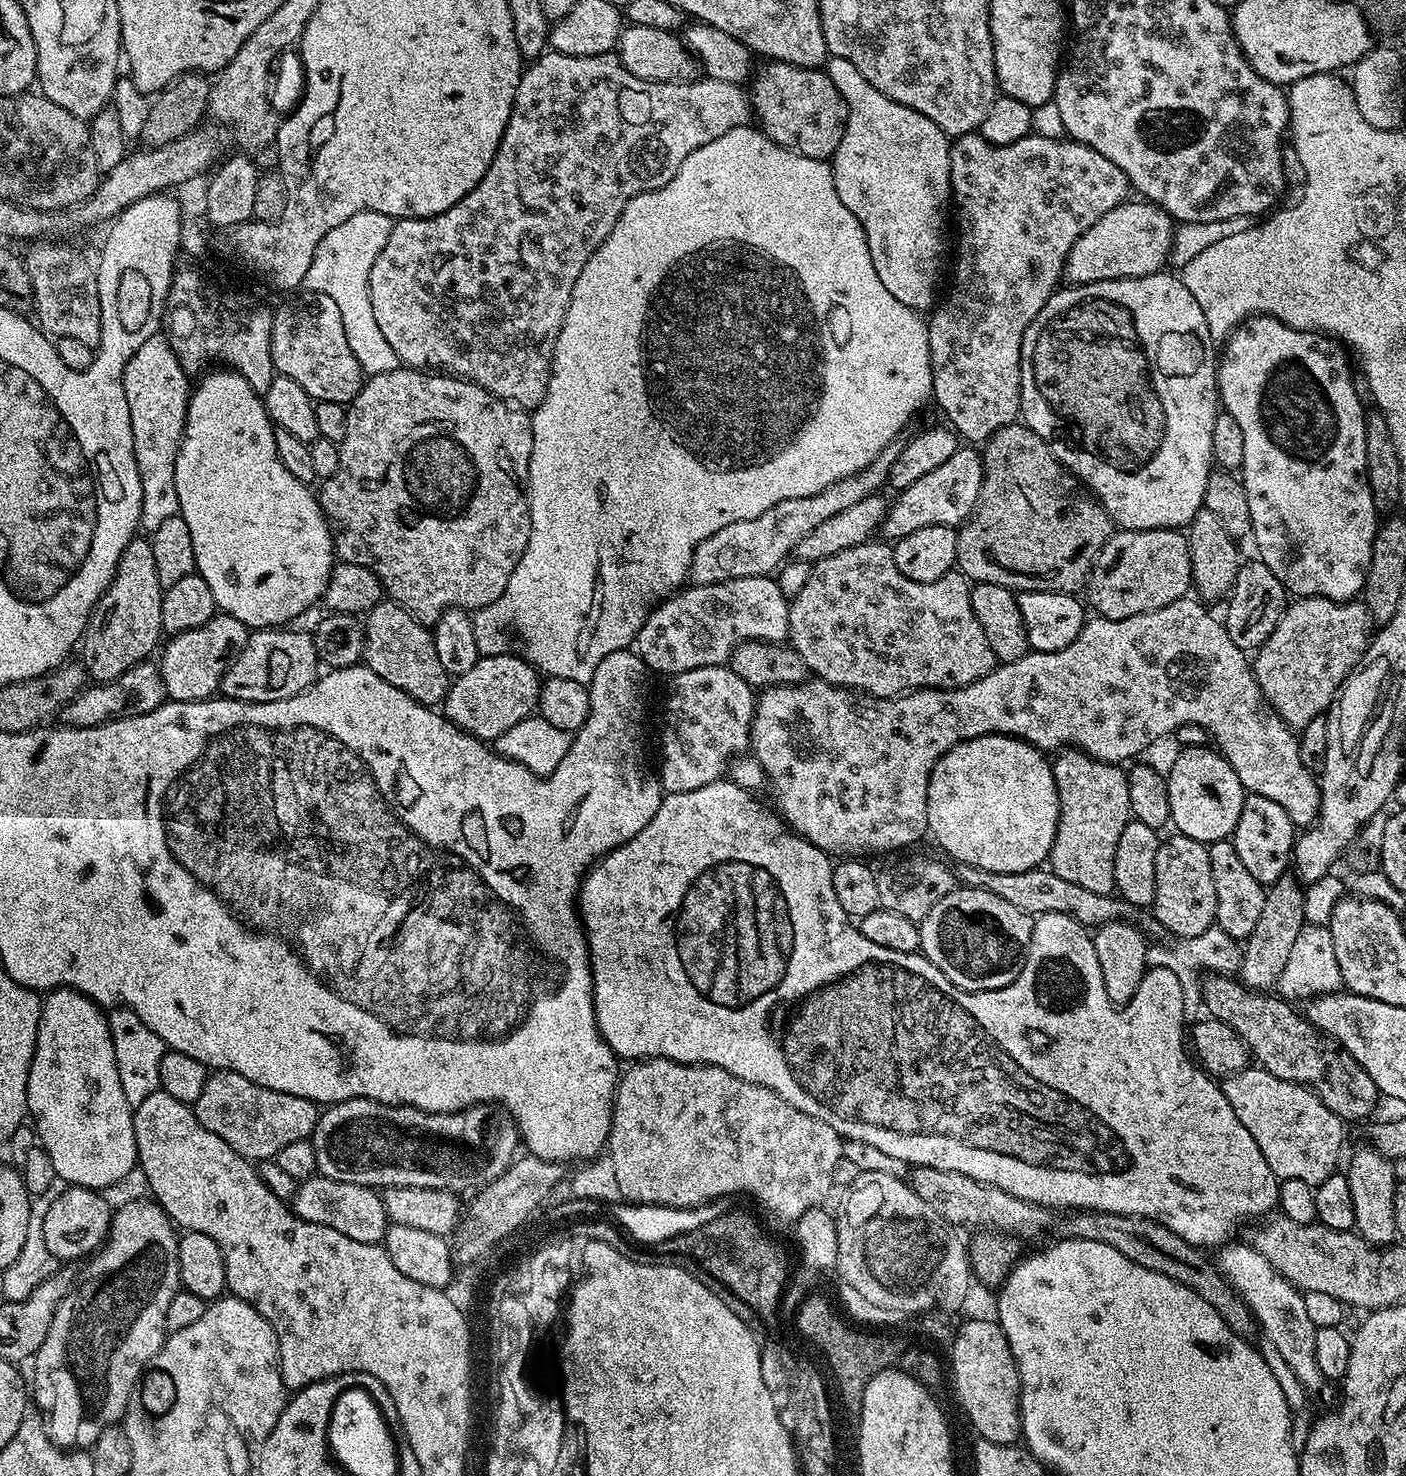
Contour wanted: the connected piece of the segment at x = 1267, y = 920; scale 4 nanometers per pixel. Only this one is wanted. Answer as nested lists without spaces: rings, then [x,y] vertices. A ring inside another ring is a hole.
[[[1291,871],[1284,872],[1282,878],[1278,878],[1278,882],[1267,885],[1262,906],[1262,918],[1258,918],[1254,930],[1242,944],[1238,976],[1246,987],[1268,990],[1271,989],[1271,984],[1272,987],[1279,985],[1282,969],[1286,966],[1287,959],[1290,958],[1290,950],[1305,926],[1304,893],[1305,885],[1300,877]]]

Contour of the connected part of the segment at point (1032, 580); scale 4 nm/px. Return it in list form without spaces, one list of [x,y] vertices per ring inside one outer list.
[[[1017,422],[1002,426],[983,445],[982,455],[984,458],[984,477],[982,478],[982,490],[980,491],[980,501],[976,503],[976,508],[972,511],[971,516],[959,525],[956,534],[956,564],[959,571],[968,577],[969,581],[978,584],[993,584],[994,586],[1006,586],[1013,592],[1019,594],[1022,592],[1066,592],[1076,594],[1087,585],[1088,577],[1096,565],[1100,551],[1105,546],[1107,540],[1114,533],[1114,521],[1108,512],[1100,505],[1100,501],[1080,483],[1077,476],[1072,475],[1059,458],[1052,453],[1050,446],[1034,430],[1030,430],[1027,424]]]

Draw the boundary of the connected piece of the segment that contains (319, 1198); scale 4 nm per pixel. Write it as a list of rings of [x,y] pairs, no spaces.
[[[319,1174],[297,1183],[296,1195],[290,1201],[290,1207],[306,1222],[330,1226],[330,1230],[339,1230],[341,1234],[346,1234],[346,1238],[354,1238],[354,1242],[380,1244],[390,1223],[384,1209],[383,1195],[377,1189],[354,1182],[338,1182]]]

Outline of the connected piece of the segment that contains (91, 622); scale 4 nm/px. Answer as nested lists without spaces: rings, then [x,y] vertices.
[[[132,539],[126,550],[122,550],[114,578],[97,602],[82,633],[82,667],[96,682],[118,678],[118,674],[149,659],[153,655],[151,652],[155,653],[161,643],[164,589],[158,582],[152,545],[147,539],[140,539]]]

